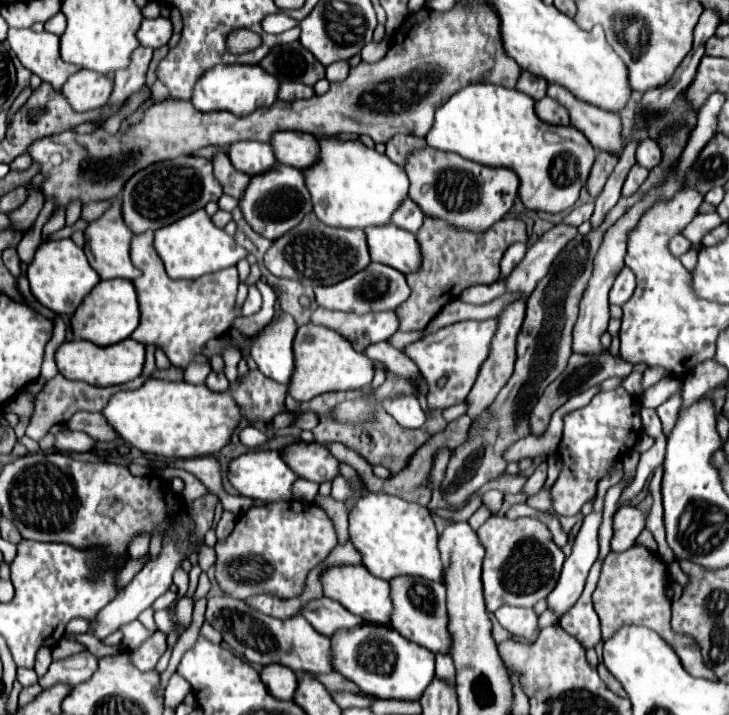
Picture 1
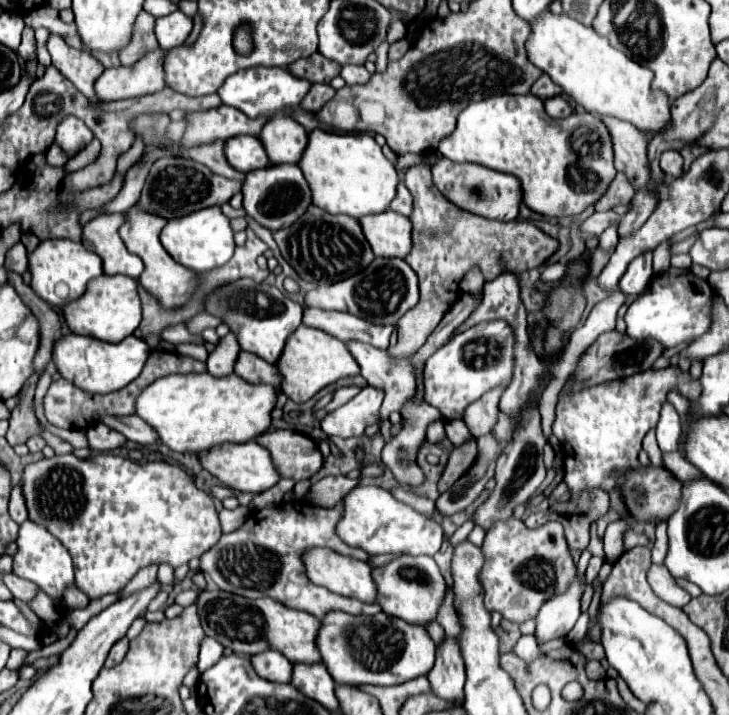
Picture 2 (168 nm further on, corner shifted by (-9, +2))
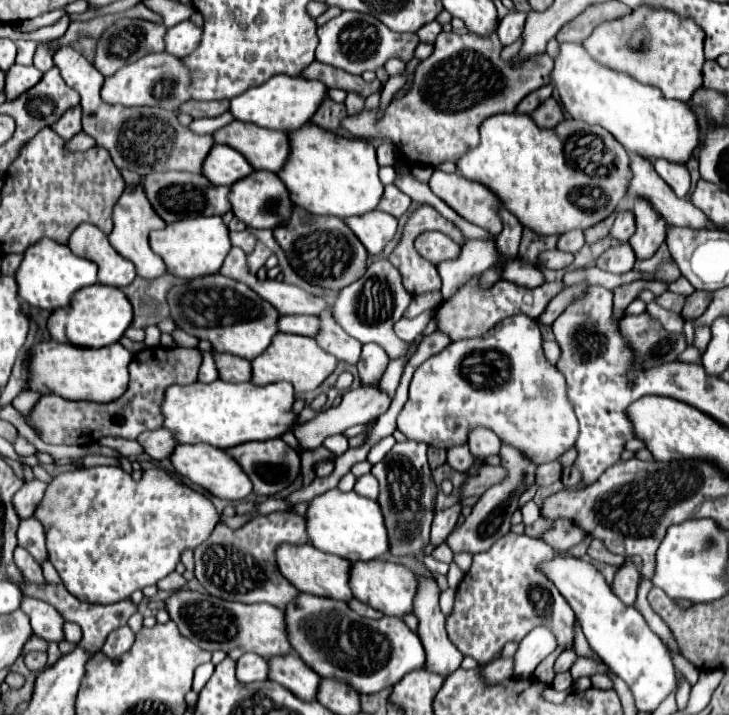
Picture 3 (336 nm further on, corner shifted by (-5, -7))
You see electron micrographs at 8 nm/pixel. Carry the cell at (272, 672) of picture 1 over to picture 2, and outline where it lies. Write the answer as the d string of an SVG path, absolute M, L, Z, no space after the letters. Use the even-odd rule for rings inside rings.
M266 650L266 654L254 654L250 656L250 662L254 666L254 672L270 682L286 684L292 676L292 662L288 658L282 658L282 654L274 650Z

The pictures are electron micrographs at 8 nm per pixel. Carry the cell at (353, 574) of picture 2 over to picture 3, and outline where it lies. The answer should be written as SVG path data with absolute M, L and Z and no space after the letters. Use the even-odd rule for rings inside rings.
M282 545L278 549L278 567L282 575L298 587L302 593L312 593L318 597L328 597L328 599L340 599L340 601L350 601L352 589L350 589L350 567L352 563L348 559L342 559L338 555L322 553L312 545Z

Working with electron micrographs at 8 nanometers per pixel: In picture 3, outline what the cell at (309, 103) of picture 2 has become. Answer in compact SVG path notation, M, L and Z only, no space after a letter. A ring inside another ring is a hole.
M326 97L326 99L320 103L318 111L312 115L310 123L318 125L318 127L322 127L322 129L334 131L334 129L340 127L340 121L342 121L344 117L346 117L346 107L344 107L344 103L336 103L336 101L332 101L332 99Z

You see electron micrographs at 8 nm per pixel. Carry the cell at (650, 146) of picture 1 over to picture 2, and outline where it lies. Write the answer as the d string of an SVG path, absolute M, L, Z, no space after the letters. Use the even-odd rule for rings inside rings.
M668 150L668 152L662 152L660 156L660 168L662 172L668 176L668 178L680 178L684 174L684 168L682 168L684 160L678 152L674 150Z

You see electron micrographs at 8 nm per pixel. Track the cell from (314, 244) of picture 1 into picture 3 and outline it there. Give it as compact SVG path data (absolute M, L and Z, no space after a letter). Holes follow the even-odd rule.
M296 207L290 223L274 229L274 239L286 253L292 269L310 285L340 291L342 287L358 281L366 271L366 249L358 237L354 237L350 227L338 217L318 217L302 207Z

